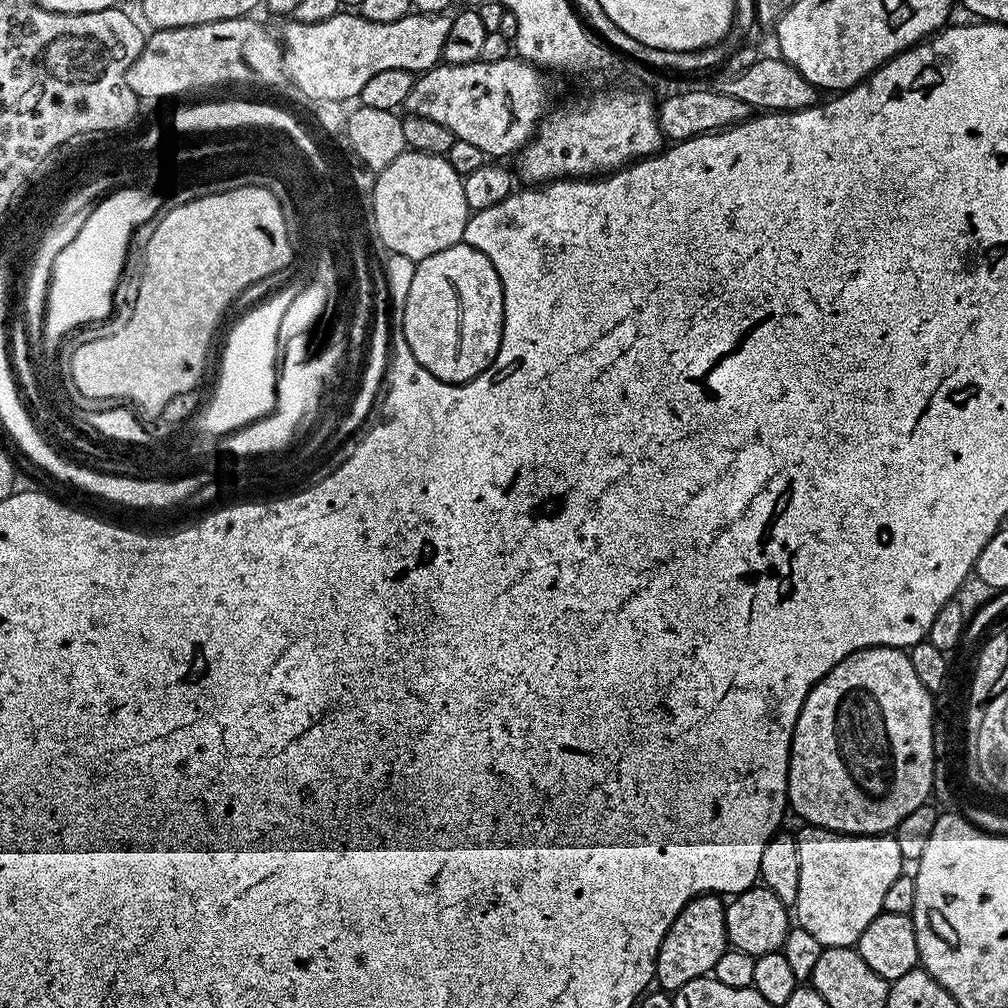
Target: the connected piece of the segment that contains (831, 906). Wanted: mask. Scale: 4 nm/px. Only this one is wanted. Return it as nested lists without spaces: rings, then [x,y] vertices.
[[[804,826],[801,832],[797,831],[795,833],[795,837],[796,845],[798,846],[798,866],[800,867],[800,873],[798,874],[798,898],[794,905],[795,923],[799,927],[804,928],[806,934],[814,934],[814,938],[818,938],[818,942],[824,948],[850,948],[855,946],[860,940],[862,930],[866,930],[866,926],[870,926],[870,922],[874,922],[874,918],[884,911],[886,890],[890,890],[890,885],[893,884],[894,878],[898,878],[905,871],[906,862],[902,858],[902,850],[898,850],[898,842],[895,835],[854,836],[843,832],[831,832],[828,828]]]

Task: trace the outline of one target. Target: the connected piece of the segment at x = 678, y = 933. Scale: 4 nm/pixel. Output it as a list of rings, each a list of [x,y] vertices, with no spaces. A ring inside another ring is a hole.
[[[719,895],[695,896],[681,910],[678,918],[674,918],[656,959],[654,980],[663,991],[675,994],[682,986],[686,986],[686,982],[699,976],[709,975],[715,969],[718,958],[722,958],[722,954],[730,947],[725,907],[725,901]]]

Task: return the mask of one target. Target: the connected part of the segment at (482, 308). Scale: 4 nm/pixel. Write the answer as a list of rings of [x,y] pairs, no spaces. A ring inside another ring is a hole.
[[[463,242],[440,250],[424,261],[432,267],[444,268],[451,280],[455,281],[466,305],[466,331],[463,332],[463,347],[455,359],[452,356],[448,359],[444,359],[444,356],[426,358],[421,364],[440,381],[447,384],[465,384],[466,381],[472,381],[478,374],[485,372],[501,349],[504,333],[504,291],[501,279],[498,278],[498,272],[486,254]]]

